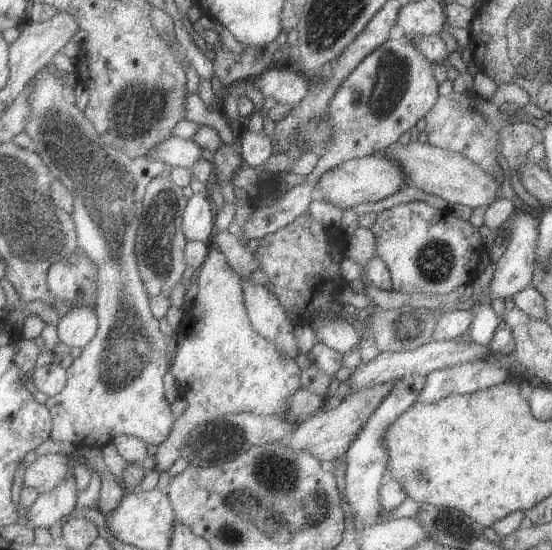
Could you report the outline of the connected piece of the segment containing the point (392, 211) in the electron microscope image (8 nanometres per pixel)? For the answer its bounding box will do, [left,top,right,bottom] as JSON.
[371,200,485,296]

